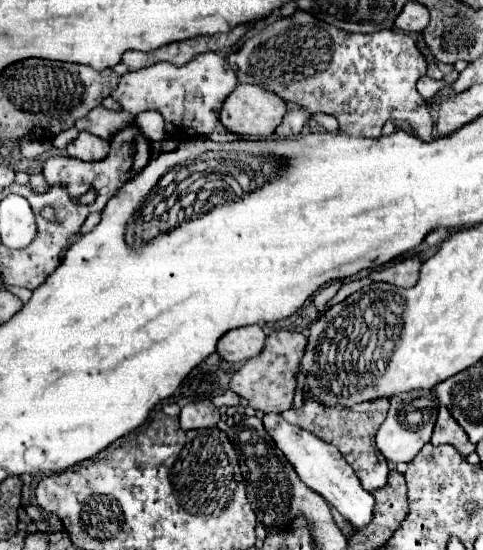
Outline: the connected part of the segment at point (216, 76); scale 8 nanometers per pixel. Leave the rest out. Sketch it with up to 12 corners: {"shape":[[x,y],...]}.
{"shape":[[204,52],[128,72],[112,98],[130,114],[160,112],[172,138],[240,140],[220,124],[236,84]]}

